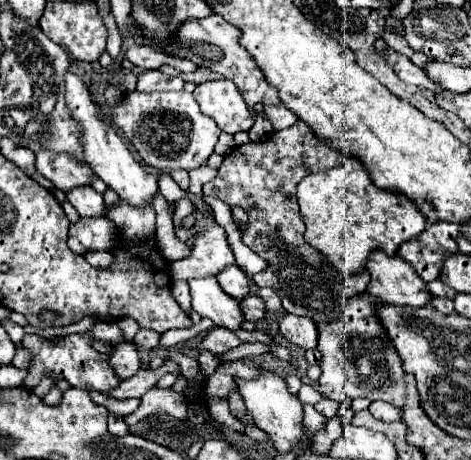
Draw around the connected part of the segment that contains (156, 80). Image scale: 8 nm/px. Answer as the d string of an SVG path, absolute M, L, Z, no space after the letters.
M150 71L150 73L138 76L136 90L144 91L144 93L150 93L154 89L173 91L181 90L184 84L180 77L172 78L164 75L164 73L160 73L160 71Z

